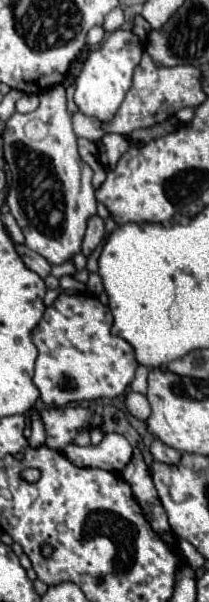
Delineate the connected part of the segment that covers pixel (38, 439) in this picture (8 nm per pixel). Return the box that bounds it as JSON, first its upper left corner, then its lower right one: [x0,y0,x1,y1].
[28,413,46,447]

